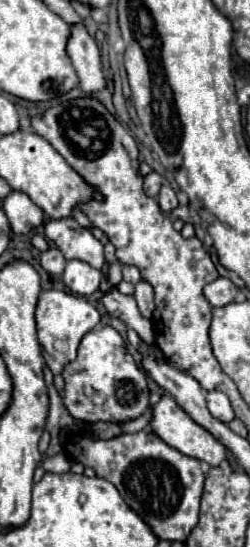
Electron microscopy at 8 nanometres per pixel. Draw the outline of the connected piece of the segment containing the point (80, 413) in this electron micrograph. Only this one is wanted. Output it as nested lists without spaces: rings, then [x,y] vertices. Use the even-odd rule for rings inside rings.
[[[97,325],[79,343],[77,359],[63,369],[65,395],[63,403],[75,419],[123,423],[149,409],[149,389],[143,371],[125,347],[123,337],[109,325]]]

